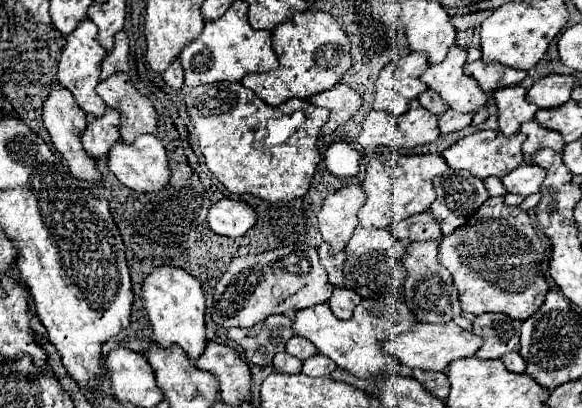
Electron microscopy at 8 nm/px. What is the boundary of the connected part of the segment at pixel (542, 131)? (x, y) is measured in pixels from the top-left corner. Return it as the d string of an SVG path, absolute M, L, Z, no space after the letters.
M527 120L521 128L523 134L527 134L527 140L523 144L523 154L525 154L525 162L529 162L529 156L541 148L553 148L553 150L561 150L565 146L563 138L559 136L559 132L553 132L549 128L543 128L539 122L535 120Z

